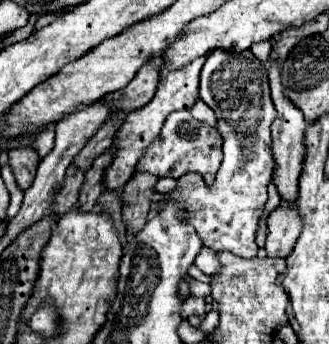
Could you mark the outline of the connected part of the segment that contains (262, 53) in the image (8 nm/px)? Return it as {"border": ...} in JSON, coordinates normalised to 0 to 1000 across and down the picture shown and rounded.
{"border":[[[784,122],[784,128],[772,128],[772,140],[760,140],[760,151],[790,180],[815,180],[821,174],[821,157],[827,157],[827,128],[821,122]]]}

